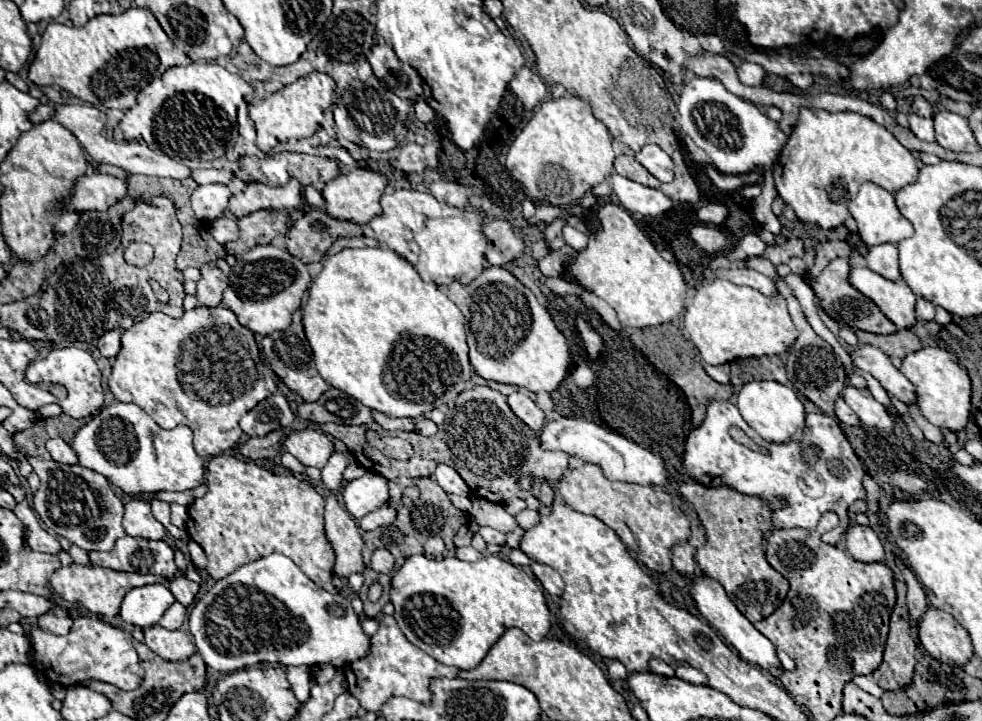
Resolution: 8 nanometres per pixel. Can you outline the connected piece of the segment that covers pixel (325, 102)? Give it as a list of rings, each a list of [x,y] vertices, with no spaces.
[[[247,70],[241,71],[242,79],[253,86],[254,92],[261,92],[261,97],[267,97],[262,102],[250,106],[250,117],[248,114],[248,118],[254,120],[258,132],[256,148],[260,148],[258,150],[262,152],[262,156],[256,157],[264,158],[263,152],[270,152],[278,142],[286,142],[290,138],[308,138],[320,130],[320,125],[326,128],[330,137],[335,136],[335,122],[330,104],[332,104],[336,84],[328,74],[312,72],[308,76],[298,78],[294,84],[283,85],[274,80],[257,81],[257,75],[251,75]]]

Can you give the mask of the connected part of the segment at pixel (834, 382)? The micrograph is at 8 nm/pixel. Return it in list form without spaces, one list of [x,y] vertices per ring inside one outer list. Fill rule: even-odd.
[[[748,256],[748,258],[744,260],[744,266],[746,266],[746,268],[752,268],[752,270],[758,270],[758,272],[770,276],[772,280],[776,280],[778,292],[780,292],[780,296],[786,300],[788,312],[790,312],[790,316],[792,316],[792,322],[794,322],[794,326],[796,326],[796,330],[798,330],[798,334],[800,334],[800,336],[796,338],[796,342],[792,344],[792,348],[788,350],[788,360],[786,360],[788,380],[794,384],[794,388],[796,388],[802,396],[806,396],[806,398],[808,398],[810,402],[814,402],[824,414],[832,416],[832,418],[838,422],[838,418],[836,418],[836,414],[834,414],[834,402],[836,402],[836,398],[842,394],[842,390],[846,388],[846,374],[844,374],[842,360],[834,354],[832,346],[830,346],[828,342],[824,342],[824,340],[812,330],[812,326],[808,324],[808,320],[806,320],[804,312],[802,312],[802,308],[800,308],[796,296],[792,294],[790,286],[778,276],[774,264],[772,264],[766,256]]]

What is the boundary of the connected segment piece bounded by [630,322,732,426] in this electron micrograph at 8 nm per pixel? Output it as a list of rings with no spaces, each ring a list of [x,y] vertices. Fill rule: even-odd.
[[[660,324],[654,328],[640,328],[640,330],[632,330],[630,332],[630,340],[636,348],[640,348],[644,352],[644,356],[662,372],[666,374],[686,396],[686,402],[690,406],[690,422],[694,426],[698,426],[704,420],[704,410],[706,404],[716,398],[716,400],[730,400],[732,396],[732,386],[724,386],[718,384],[716,380],[712,380],[704,368],[702,368],[702,360],[700,360],[700,352],[696,350],[696,346],[692,346],[692,342],[688,342],[682,332],[668,324]]]

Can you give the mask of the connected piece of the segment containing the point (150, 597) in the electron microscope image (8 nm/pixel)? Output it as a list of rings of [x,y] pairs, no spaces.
[[[164,584],[140,586],[124,596],[120,606],[120,616],[128,624],[148,628],[158,624],[158,620],[172,602],[176,602],[176,598]]]

